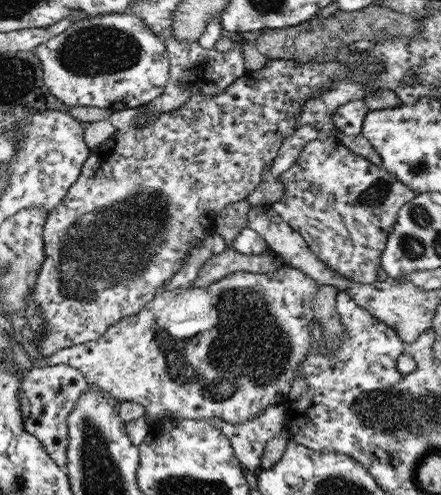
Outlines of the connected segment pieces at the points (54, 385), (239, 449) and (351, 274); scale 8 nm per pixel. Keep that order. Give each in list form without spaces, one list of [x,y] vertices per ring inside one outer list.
[[[58,364],[56,366],[50,366],[50,368],[37,366],[23,376],[20,388],[30,401],[30,415],[23,420],[24,429],[42,443],[46,454],[48,454],[60,468],[67,466],[67,446],[69,442],[68,415],[74,408],[78,397],[90,386],[80,371],[66,364]]]
[[[284,402],[278,404],[271,404],[260,416],[256,418],[251,418],[243,424],[230,424],[229,422],[224,422],[219,418],[212,418],[212,426],[218,428],[222,432],[222,436],[226,436],[232,445],[234,454],[236,458],[240,461],[240,464],[244,471],[248,472],[249,470],[255,474],[261,470],[261,456],[264,452],[266,443],[275,437],[280,437],[282,428],[285,424],[285,412],[287,409],[287,404]]]
[[[322,136],[311,140],[302,149],[294,164],[276,178],[283,184],[283,195],[273,207],[275,211],[303,236],[312,254],[325,263],[328,268],[350,278],[351,282],[372,284],[384,282],[390,277],[381,265],[381,254],[387,238],[393,231],[398,211],[402,205],[418,196],[409,186],[402,184],[386,169],[372,164],[369,160],[354,154],[339,143],[336,138]]]

